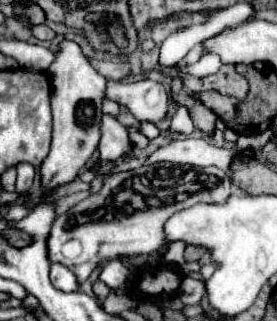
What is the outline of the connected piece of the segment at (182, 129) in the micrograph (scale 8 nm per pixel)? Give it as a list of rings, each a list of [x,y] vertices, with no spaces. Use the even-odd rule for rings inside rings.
[[[179,107],[179,111],[173,115],[171,119],[171,129],[177,131],[177,133],[193,133],[193,121],[191,121],[191,115],[189,115],[189,109],[187,107]]]

